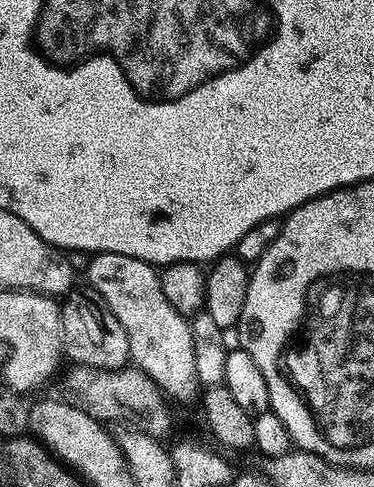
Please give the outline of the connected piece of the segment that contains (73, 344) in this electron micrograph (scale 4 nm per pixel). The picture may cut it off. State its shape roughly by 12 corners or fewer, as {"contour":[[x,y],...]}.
{"contour":[[69,292],[60,321],[73,365],[129,363],[126,330],[96,292]]}

